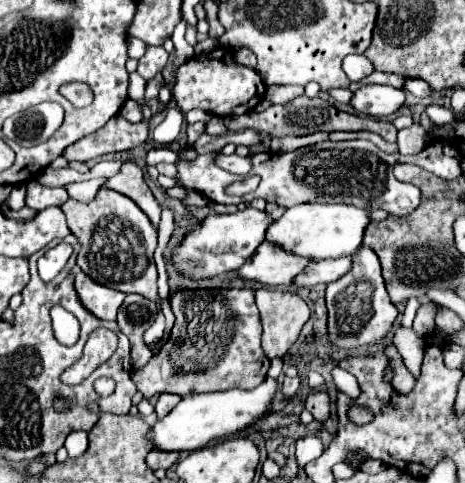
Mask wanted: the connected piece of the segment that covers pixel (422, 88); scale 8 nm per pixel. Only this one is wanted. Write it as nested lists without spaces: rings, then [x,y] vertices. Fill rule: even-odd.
[[[414,78],[414,80],[406,80],[406,82],[404,82],[404,88],[406,88],[408,92],[420,96],[420,98],[426,98],[426,96],[432,94],[430,84],[426,84],[424,80],[416,80],[416,78]]]

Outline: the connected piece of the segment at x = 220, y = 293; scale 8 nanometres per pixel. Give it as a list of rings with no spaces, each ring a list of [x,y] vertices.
[[[252,288],[174,290],[170,294],[170,308],[176,322],[168,342],[144,368],[132,372],[134,384],[144,398],[152,398],[162,392],[188,396],[230,388],[254,388],[262,384],[270,368],[270,360],[260,348],[262,326]]]

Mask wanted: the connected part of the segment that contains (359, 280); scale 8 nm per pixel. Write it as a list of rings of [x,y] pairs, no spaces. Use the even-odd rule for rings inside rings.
[[[362,246],[360,252],[354,254],[354,268],[346,276],[342,276],[342,280],[328,284],[326,308],[328,340],[338,350],[358,350],[364,346],[374,346],[388,336],[398,316],[398,310],[388,298],[384,278],[380,274],[380,262],[370,248]]]

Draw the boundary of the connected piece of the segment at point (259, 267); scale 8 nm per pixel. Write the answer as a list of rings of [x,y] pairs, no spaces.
[[[266,240],[238,272],[242,278],[256,280],[266,286],[288,286],[310,262],[312,258],[298,256]]]

